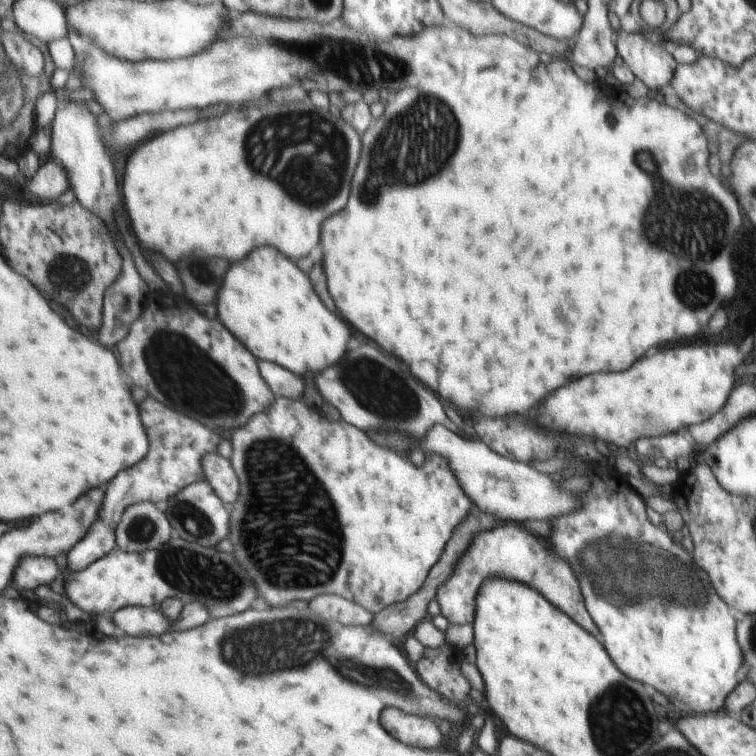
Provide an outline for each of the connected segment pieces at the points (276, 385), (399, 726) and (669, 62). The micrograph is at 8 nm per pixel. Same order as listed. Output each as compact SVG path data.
M261 362L261 374L268 381L269 386L278 397L299 400L305 394L307 380L293 372L287 372L287 368L275 364L275 362Z
M385 708L385 728L393 732L405 744L413 744L415 748L437 748L441 734L437 724L431 719L399 712L399 709Z
M620 30L615 36L614 47L620 62L645 88L659 94L663 87L670 86L677 64L659 44L643 40L632 31Z

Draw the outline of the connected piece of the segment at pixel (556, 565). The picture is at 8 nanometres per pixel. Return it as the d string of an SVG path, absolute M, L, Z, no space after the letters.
M509 522L497 524L489 532L477 534L475 540L469 544L467 554L456 562L452 575L436 588L434 599L439 606L441 616L444 616L450 625L471 624L477 612L480 584L484 583L485 579L493 577L513 579L535 588L537 592L541 592L541 596L548 601L551 600L552 605L557 604L557 608L561 610L565 608L581 628L597 636L599 628L585 608L583 597L580 596L580 580L577 578L577 573L573 572L571 564L555 558L553 552L545 548L541 540L525 534L525 530L517 528L515 524L509 526Z

